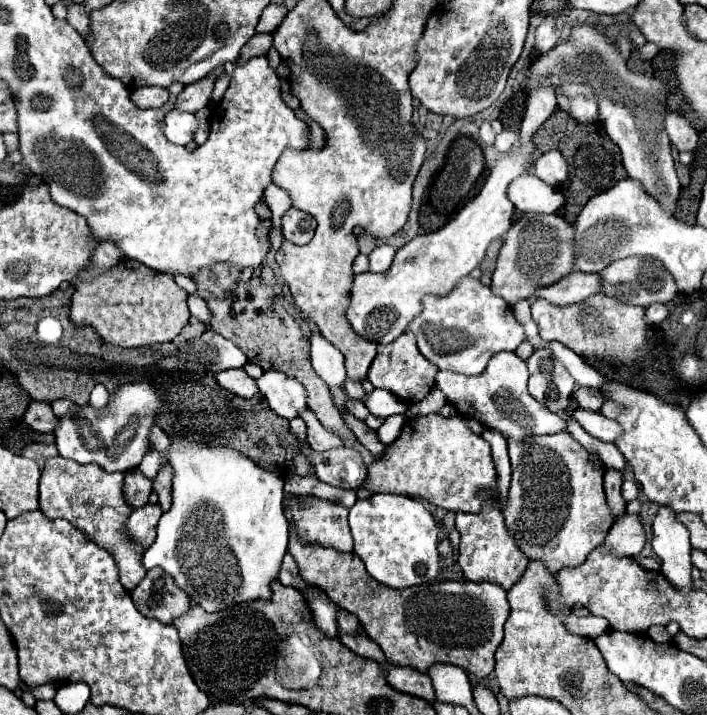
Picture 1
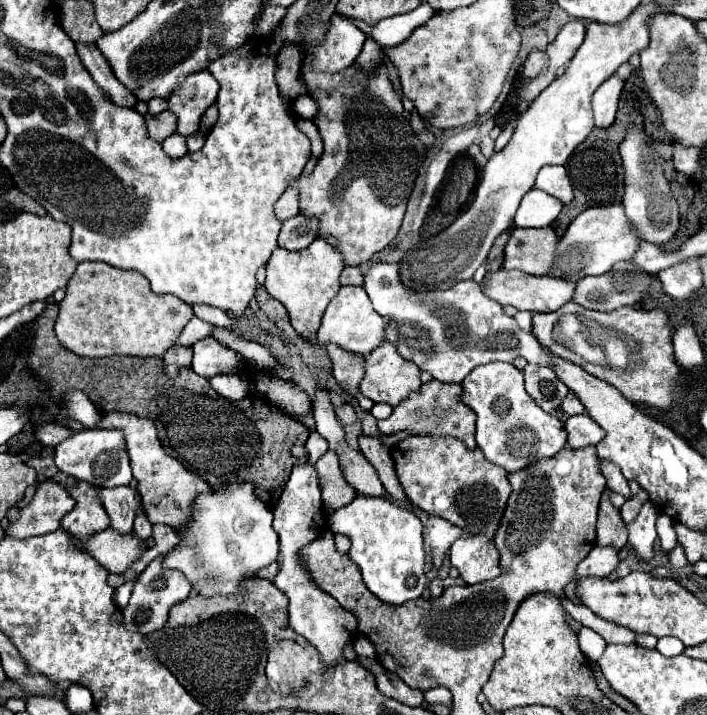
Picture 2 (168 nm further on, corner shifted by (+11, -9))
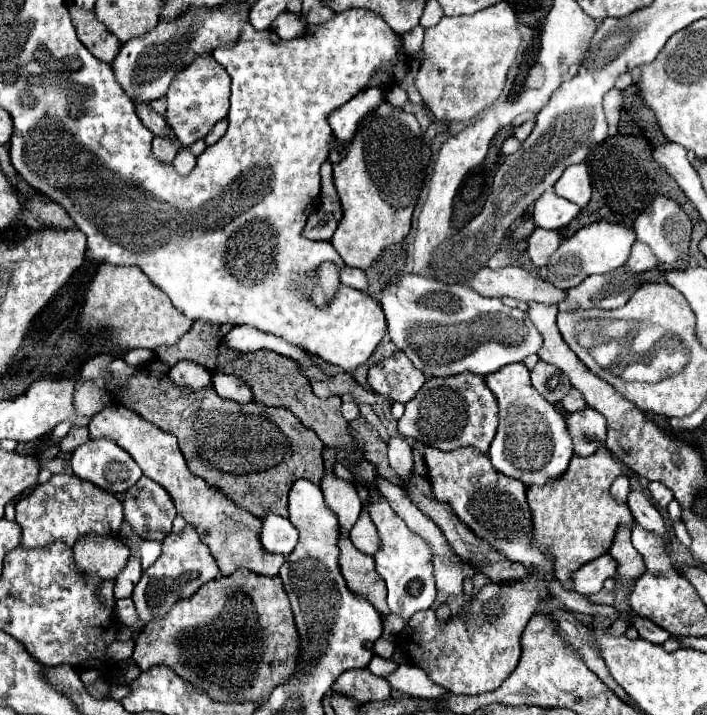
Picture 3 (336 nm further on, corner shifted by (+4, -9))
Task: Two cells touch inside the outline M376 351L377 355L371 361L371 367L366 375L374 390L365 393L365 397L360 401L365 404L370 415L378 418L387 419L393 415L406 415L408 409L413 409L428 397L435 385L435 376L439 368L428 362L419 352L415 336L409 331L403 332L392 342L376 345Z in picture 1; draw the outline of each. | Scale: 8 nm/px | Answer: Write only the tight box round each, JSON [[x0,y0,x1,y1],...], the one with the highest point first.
[[366,332,439,410],[360,389,406,419]]

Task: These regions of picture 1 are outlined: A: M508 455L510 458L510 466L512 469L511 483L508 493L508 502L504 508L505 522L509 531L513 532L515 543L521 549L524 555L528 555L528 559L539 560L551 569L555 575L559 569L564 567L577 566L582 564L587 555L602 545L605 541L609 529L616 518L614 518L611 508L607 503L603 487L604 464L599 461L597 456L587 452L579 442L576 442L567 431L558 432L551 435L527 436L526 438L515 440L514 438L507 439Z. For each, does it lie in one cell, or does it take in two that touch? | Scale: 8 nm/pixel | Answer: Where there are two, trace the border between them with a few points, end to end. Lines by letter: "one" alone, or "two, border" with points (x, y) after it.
A: one

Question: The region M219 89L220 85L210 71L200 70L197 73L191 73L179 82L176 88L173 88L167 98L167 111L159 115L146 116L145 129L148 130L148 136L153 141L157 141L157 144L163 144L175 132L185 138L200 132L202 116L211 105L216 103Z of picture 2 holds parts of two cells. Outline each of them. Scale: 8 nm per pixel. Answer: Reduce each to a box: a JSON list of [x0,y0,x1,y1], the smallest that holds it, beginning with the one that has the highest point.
[[167,71,220,137],[145,111,177,144]]

